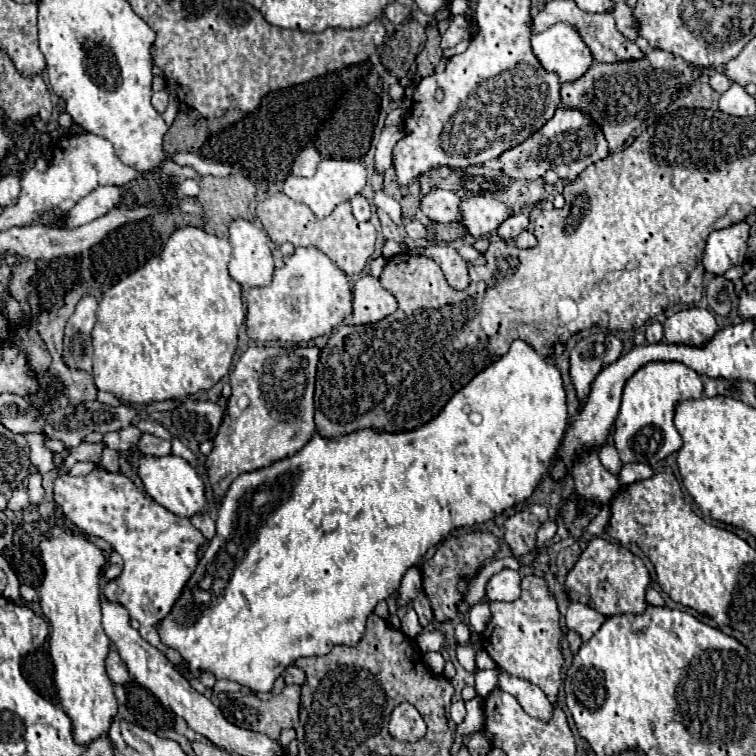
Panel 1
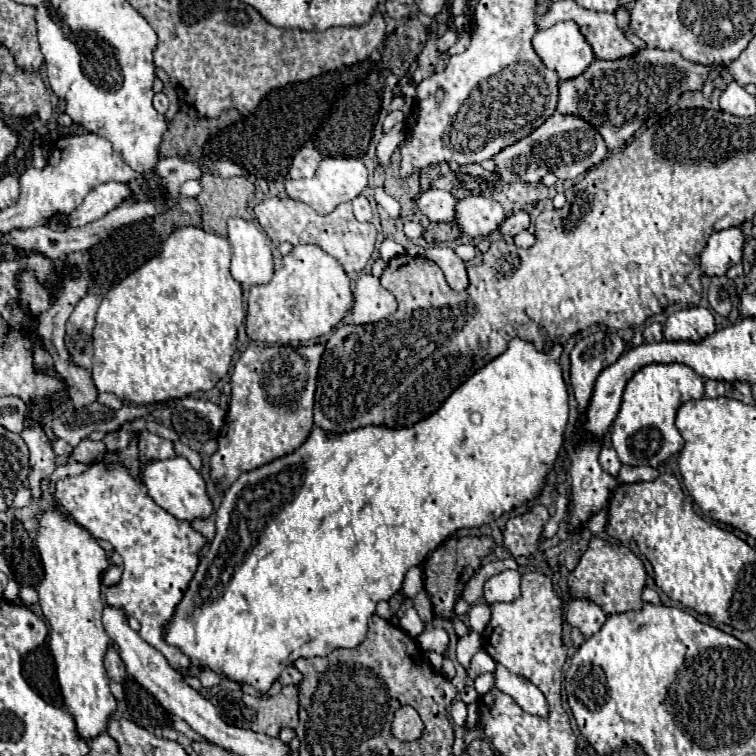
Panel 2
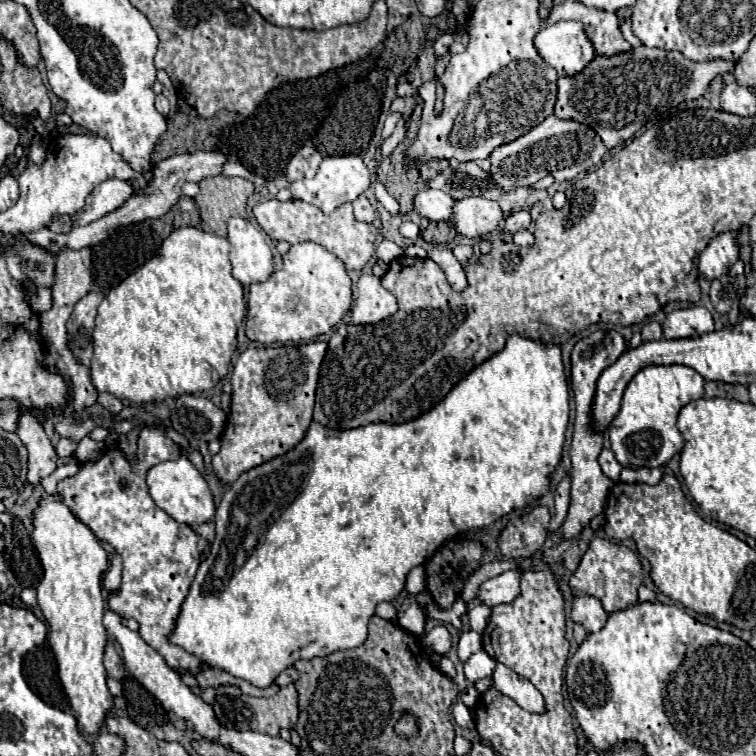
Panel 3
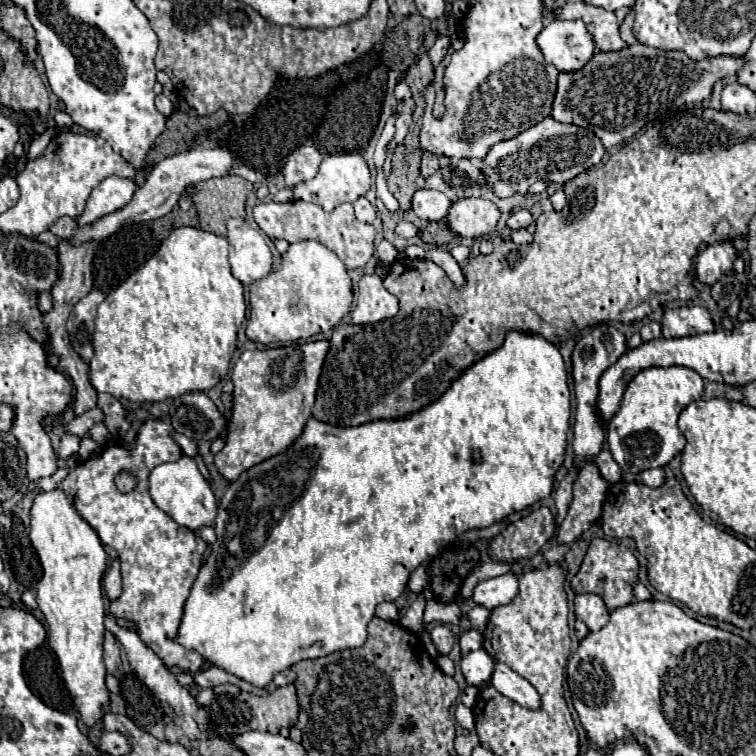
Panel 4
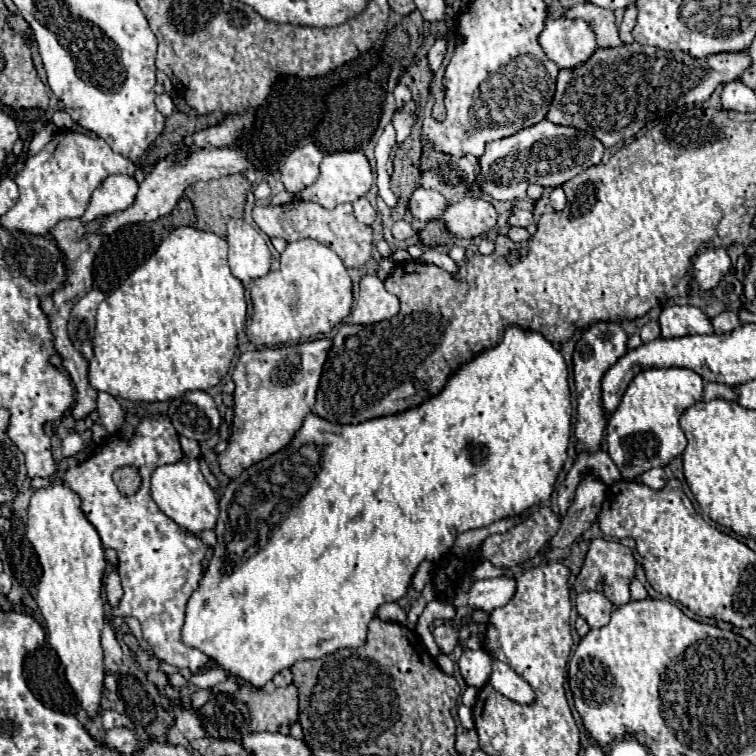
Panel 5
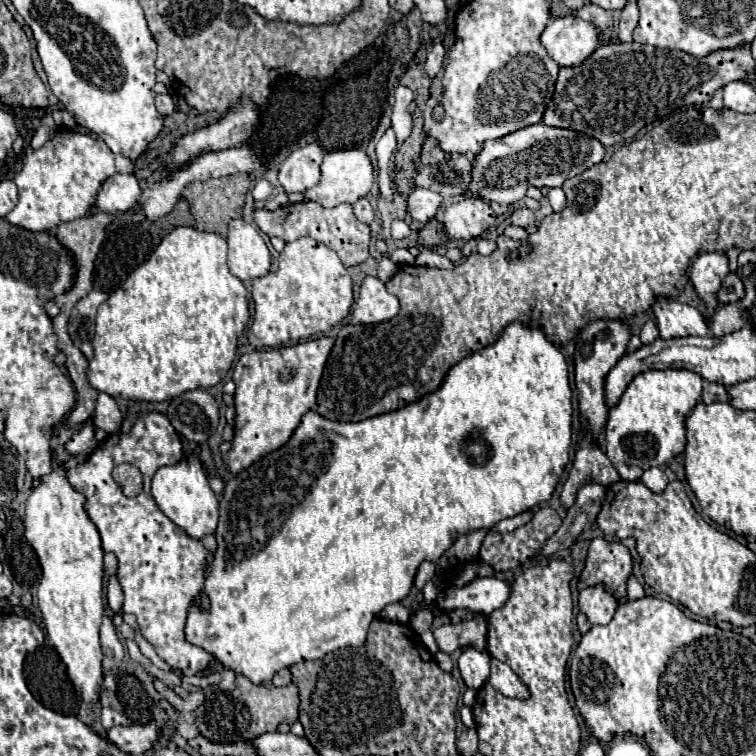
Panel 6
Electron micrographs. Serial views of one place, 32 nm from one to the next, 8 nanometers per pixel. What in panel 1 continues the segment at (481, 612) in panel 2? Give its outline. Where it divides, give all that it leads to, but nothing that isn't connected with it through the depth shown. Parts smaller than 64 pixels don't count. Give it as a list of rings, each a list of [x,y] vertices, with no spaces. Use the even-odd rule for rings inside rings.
[[[478,602],[470,608],[470,628],[472,628],[472,632],[480,634],[486,628],[488,620],[490,620],[488,602]]]

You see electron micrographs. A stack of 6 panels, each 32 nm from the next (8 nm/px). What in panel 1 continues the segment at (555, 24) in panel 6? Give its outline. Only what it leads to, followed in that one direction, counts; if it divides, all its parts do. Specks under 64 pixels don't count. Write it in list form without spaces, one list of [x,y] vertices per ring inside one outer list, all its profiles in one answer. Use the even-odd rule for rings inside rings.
[[[556,24],[532,36],[532,52],[548,72],[556,72],[560,82],[574,82],[592,64],[592,54],[578,32],[568,24]]]

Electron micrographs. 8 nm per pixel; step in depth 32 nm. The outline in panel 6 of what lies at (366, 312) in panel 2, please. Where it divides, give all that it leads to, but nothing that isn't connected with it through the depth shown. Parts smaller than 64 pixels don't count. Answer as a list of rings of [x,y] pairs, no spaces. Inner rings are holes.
[[[366,276],[360,288],[360,296],[350,312],[352,324],[378,324],[398,314],[400,304],[394,294],[384,288],[384,282],[376,276]]]

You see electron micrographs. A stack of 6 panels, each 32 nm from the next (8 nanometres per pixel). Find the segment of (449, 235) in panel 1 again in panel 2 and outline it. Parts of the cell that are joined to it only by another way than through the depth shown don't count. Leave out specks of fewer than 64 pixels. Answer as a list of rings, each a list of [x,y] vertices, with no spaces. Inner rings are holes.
[[[432,222],[428,228],[426,228],[426,234],[424,234],[424,240],[428,244],[440,244],[440,242],[452,242],[452,240],[458,240],[462,236],[460,228],[456,222],[446,222],[446,224],[436,224]]]

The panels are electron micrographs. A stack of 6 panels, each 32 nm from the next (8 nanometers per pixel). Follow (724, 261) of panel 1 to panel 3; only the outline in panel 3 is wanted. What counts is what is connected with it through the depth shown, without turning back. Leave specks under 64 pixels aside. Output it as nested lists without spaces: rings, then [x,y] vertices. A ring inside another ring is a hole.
[[[724,232],[714,236],[698,260],[700,276],[714,280],[730,270],[730,266],[740,258],[738,232]]]

